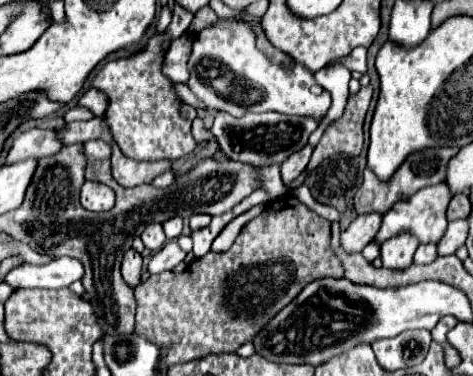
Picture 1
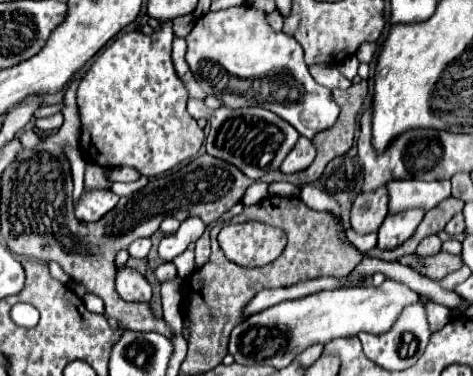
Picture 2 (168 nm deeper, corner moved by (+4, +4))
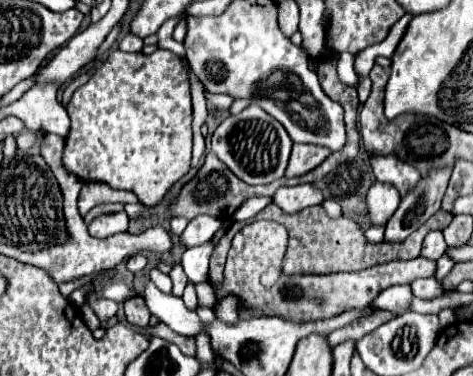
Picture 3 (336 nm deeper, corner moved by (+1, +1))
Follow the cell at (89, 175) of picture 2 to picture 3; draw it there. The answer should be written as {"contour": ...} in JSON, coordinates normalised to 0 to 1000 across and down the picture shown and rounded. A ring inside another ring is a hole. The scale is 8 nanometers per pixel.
{"contour":[[[228,540],[211,548],[201,548],[195,553],[178,577],[180,593],[186,601],[188,588],[201,577],[201,572],[216,572],[226,566],[243,566],[252,556],[260,556],[262,545],[256,540]]]}

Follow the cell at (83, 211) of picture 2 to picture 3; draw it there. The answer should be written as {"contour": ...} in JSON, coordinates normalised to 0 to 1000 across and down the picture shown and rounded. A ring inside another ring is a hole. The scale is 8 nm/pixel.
{"contour":[[[247,561],[247,566],[226,566],[226,572],[209,572],[188,593],[188,620],[197,630],[226,630],[226,625],[243,625],[252,614],[268,614],[273,598],[273,577],[264,561]]]}

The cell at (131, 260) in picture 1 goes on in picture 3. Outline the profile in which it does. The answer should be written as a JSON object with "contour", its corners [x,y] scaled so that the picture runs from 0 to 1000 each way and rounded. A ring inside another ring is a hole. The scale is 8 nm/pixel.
{"contour":[[[285,785],[281,795],[268,795],[268,806],[264,806],[264,843],[273,859],[281,859],[290,870],[307,870],[319,848],[319,832],[315,832],[307,801],[294,785]]]}

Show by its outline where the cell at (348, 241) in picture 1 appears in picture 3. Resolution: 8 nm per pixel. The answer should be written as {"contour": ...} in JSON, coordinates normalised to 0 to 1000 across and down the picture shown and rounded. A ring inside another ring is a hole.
{"contour":[[[789,487],[776,513],[776,572],[784,598],[814,598],[835,566],[848,524],[822,487]]]}

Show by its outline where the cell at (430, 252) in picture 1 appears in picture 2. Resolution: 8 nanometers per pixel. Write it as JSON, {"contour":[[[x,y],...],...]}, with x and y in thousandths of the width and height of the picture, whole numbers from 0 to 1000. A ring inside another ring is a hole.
{"contour":[[[913,622],[913,628],[901,628],[901,633],[884,649],[879,676],[884,676],[884,681],[918,681],[922,670],[930,670],[930,654],[934,654],[934,638],[930,638],[922,622]]]}

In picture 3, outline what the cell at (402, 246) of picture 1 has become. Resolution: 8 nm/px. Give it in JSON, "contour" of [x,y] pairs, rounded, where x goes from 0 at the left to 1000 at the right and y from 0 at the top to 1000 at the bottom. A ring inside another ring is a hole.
{"contour":[[[920,455],[903,476],[886,481],[877,508],[865,508],[844,556],[818,588],[814,641],[844,646],[856,641],[873,614],[882,614],[920,561],[932,556],[932,529],[941,519],[953,455]]]}

